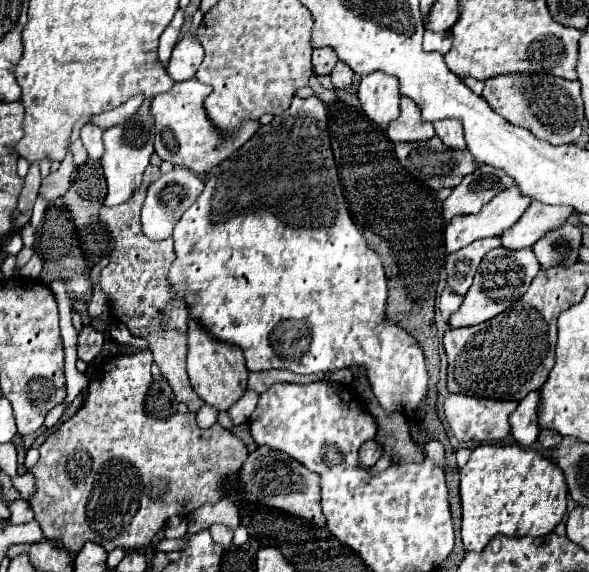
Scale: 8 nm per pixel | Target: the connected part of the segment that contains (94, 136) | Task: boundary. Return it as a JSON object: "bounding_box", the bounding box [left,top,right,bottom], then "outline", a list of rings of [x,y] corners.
{"bounding_box":[80,123,104,159],"outline":[[[88,123],[80,129],[80,139],[82,145],[86,147],[90,159],[100,159],[104,153],[104,143],[102,143],[102,129],[94,123]]]}

